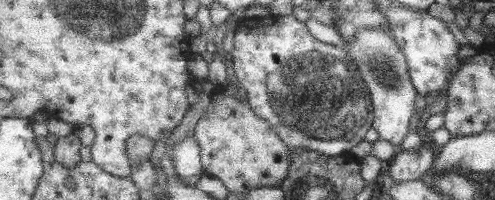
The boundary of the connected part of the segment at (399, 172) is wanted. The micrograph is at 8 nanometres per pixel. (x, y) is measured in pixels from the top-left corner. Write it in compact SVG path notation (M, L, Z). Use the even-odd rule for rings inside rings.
M426 141L416 150L409 150L408 152L400 150L389 164L388 172L396 184L422 180L423 176L430 173L435 166L435 160L437 160L437 154L433 152Z

